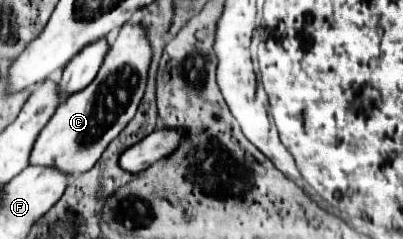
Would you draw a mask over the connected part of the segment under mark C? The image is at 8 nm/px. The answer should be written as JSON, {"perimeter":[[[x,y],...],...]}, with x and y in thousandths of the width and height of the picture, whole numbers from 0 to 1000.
{"perimeter":[[[342,88],[308,105],[278,172],[238,331],[213,372],[164,406],[99,548],[74,640],[74,690],[139,699],[169,741],[194,741],[199,724],[228,707],[268,598],[293,573],[293,556],[333,490],[362,372],[372,238],[377,205],[357,113]]]}

